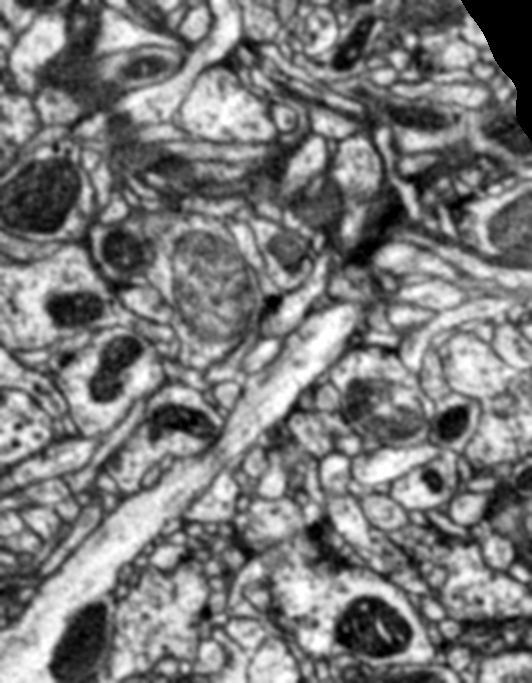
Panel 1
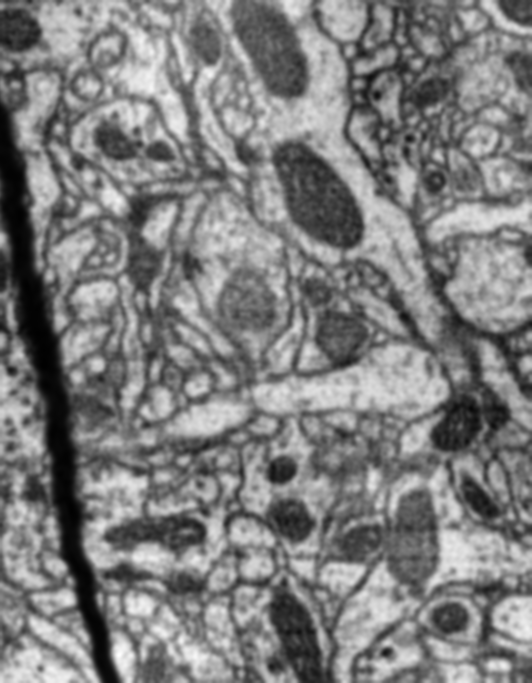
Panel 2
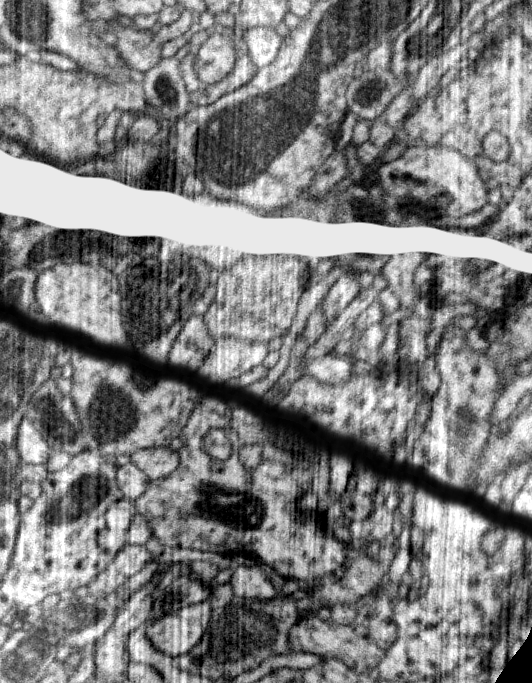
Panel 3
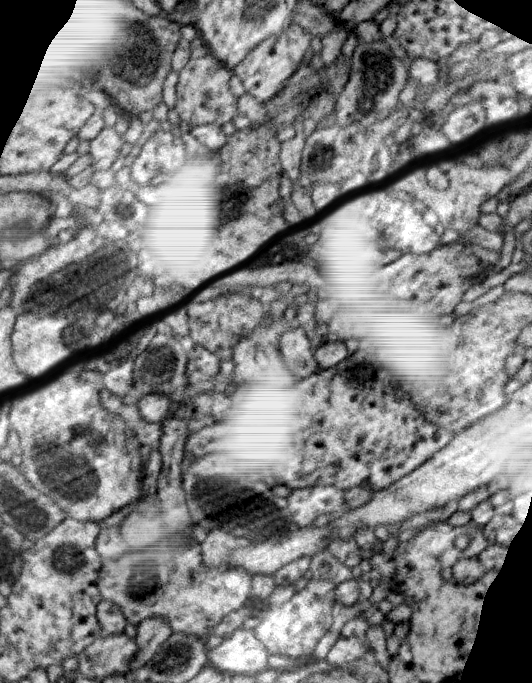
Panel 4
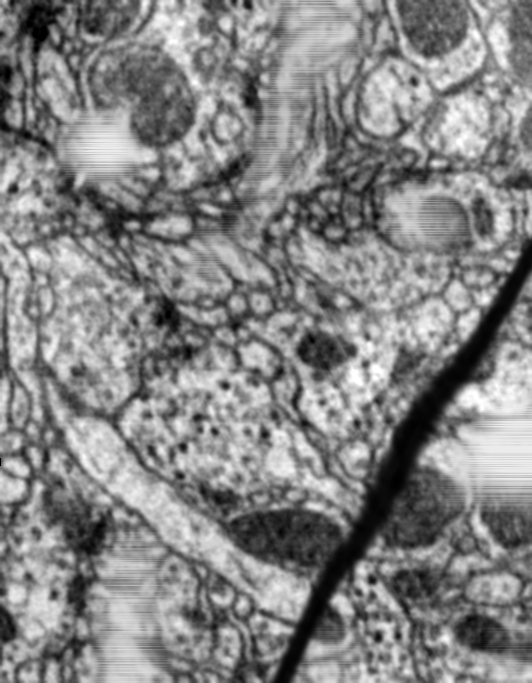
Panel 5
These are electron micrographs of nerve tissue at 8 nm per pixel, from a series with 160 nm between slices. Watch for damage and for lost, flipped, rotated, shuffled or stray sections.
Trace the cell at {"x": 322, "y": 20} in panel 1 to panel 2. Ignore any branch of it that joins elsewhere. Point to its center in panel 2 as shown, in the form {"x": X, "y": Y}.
{"x": 480, "y": 141}

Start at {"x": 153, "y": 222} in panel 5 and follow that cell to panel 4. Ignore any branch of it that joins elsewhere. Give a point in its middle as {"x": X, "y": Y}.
{"x": 387, "y": 223}

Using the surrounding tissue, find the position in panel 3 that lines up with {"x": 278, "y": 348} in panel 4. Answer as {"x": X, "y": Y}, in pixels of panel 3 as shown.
{"x": 310, "y": 334}

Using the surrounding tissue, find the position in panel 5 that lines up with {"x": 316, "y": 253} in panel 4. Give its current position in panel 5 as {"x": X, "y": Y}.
{"x": 286, "y": 269}

